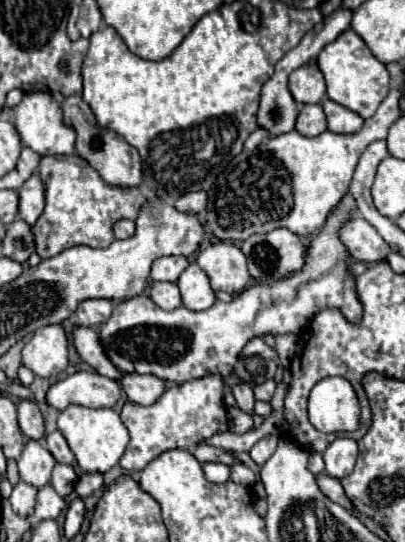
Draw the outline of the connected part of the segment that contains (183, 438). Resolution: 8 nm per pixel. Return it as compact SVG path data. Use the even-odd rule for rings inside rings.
M210 373L202 379L194 379L176 387L170 387L154 405L142 407L136 403L126 403L122 407L122 421L130 433L130 443L120 459L120 465L128 471L144 469L152 459L170 449L190 451L202 439L214 433L226 431L226 405L222 403L224 381L222 375Z

